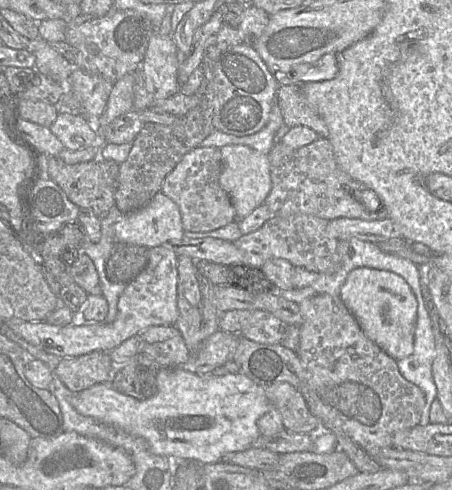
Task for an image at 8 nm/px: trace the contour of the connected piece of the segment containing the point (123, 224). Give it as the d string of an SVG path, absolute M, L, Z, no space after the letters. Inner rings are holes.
M162 191L143 208L124 214L113 230L117 242L148 249L181 240L185 234L179 207Z

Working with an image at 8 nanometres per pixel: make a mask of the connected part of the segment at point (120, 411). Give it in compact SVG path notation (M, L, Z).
M160 367L156 382L156 394L145 400L117 392L109 380L74 393L71 405L83 416L116 426L132 436L142 437L155 455L165 456L171 461L190 460L201 465L217 463L227 455L251 448L260 436L257 420L273 406L265 394L265 388L243 373L211 376L193 373L185 367Z

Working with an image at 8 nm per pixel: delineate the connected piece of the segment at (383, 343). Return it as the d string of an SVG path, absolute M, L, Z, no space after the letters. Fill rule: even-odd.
M356 268L342 285L340 298L367 338L390 357L401 360L413 353L417 300L403 277L387 270Z

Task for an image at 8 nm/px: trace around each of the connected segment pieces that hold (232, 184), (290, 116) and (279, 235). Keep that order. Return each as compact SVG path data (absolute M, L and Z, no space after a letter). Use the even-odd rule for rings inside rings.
M226 145L220 148L220 152L223 162L220 185L229 195L237 219L245 218L254 209L264 204L271 191L269 157L245 145Z
M279 85L276 102L280 107L284 124L289 129L306 126L315 131L319 137L327 138L328 128L324 120L307 101L301 85Z
M306 214L271 217L260 229L242 235L233 243L242 251L244 265L249 267L261 268L269 259L282 258L294 267L301 267L318 274L332 274L339 269L341 257L338 252L339 240L328 237L329 221L331 220Z

